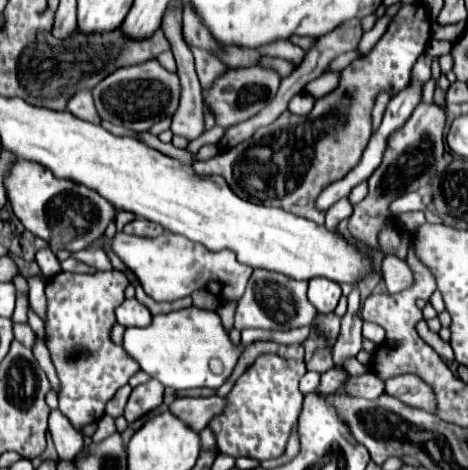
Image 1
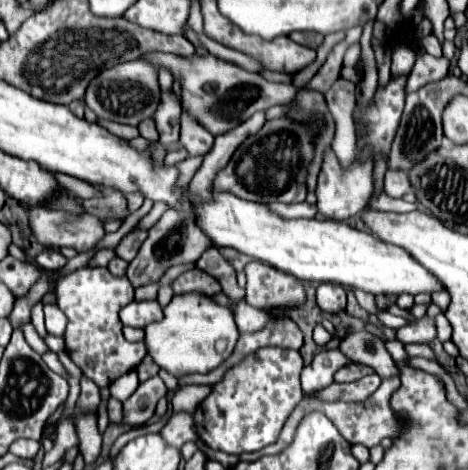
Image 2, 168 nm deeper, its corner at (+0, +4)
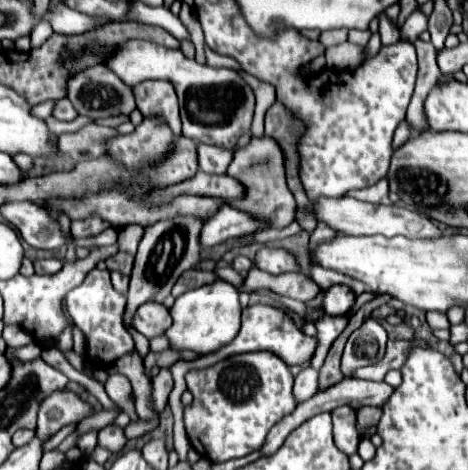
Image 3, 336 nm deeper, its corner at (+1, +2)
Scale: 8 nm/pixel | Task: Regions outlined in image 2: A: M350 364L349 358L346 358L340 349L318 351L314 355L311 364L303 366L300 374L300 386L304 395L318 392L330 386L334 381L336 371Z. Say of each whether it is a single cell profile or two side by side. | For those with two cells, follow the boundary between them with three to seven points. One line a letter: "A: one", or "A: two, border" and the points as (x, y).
A: one

